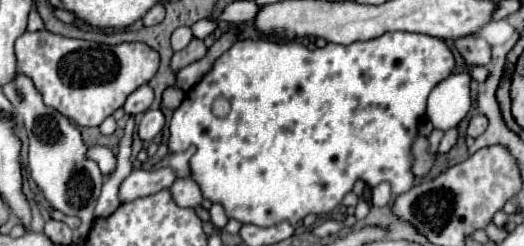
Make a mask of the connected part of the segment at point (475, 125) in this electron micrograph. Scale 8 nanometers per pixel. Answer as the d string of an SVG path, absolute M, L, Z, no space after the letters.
M477 115L477 117L471 119L469 129L467 129L467 135L471 135L471 137L479 137L485 129L487 129L487 117L485 117L485 115Z

